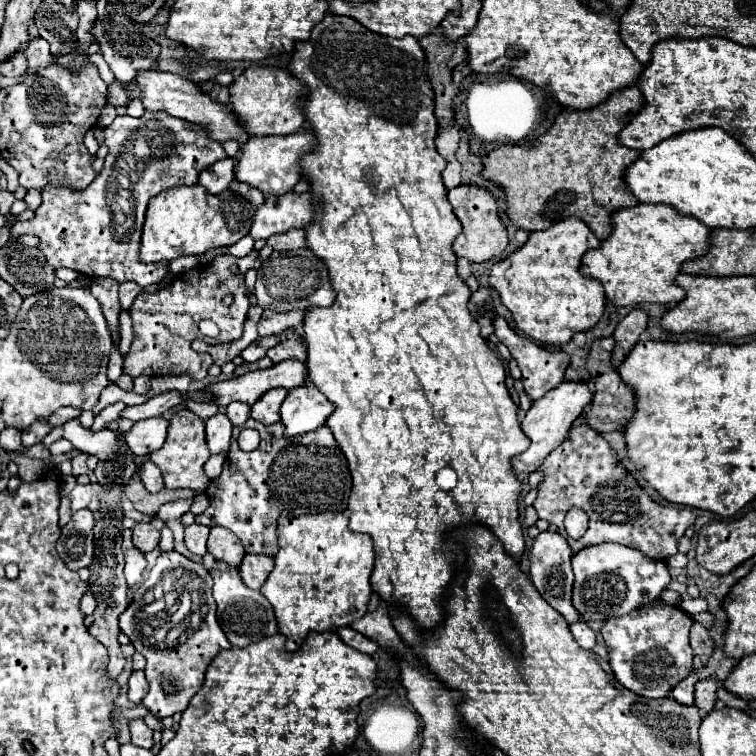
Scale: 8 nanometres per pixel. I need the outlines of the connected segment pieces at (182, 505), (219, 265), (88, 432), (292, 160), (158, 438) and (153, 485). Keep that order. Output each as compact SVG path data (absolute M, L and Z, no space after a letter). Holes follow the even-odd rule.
M179 500L166 503L158 510L158 518L160 520L172 520L172 518L180 518L182 514L186 514L190 510L190 500Z
M252 250L244 258L234 258L228 254L216 256L214 264L204 264L194 270L188 270L174 278L174 282L158 292L140 292L132 304L130 318L134 324L134 340L130 346L130 352L124 356L122 370L130 374L132 378L138 378L140 374L148 376L164 376L164 374L184 374L188 372L194 380L202 380L208 374L208 368L212 364L210 354L200 354L192 350L192 340L200 338L208 344L220 344L238 340L244 332L246 312L250 308L250 300L246 298L246 286L242 276L234 276L232 268L238 268L240 274L244 274L248 268L256 264L258 252ZM226 294L234 296L234 302L230 306L224 306L222 298ZM200 320L212 320L220 328L218 338L206 338L198 330Z
M78 418L62 422L60 428L64 430L66 440L70 440L78 450L98 456L98 460L114 460L114 458L122 458L124 454L118 436L110 428L102 428L102 430L84 428Z
M310 130L288 134L288 136L252 136L238 152L234 176L238 182L244 182L248 186L258 188L264 196L274 194L286 194L294 188L294 184L300 180L300 156L314 146L314 136Z
M146 418L142 422L136 422L130 432L126 432L124 440L128 448L136 456L148 456L150 452L162 448L166 440L166 430L168 430L168 420L164 418Z
M146 462L140 470L140 478L146 486L148 492L160 492L164 490L164 480L162 480L162 474L158 470L158 466L154 466L152 462Z

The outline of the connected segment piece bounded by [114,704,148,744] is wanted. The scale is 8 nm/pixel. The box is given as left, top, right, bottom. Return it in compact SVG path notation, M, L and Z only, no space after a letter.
M142 704L134 706L134 708L126 708L126 706L114 706L114 728L116 728L116 740L120 744L130 742L130 732L128 732L128 724L134 718L144 718L146 716L146 708Z

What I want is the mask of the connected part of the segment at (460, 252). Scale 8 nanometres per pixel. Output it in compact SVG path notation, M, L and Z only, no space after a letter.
M462 184L458 188L448 190L448 200L454 208L456 218L462 224L462 232L454 240L454 252L460 258L468 258L470 262L486 262L492 256L498 256L508 246L508 234L504 224L498 218L498 206L494 196L478 186Z

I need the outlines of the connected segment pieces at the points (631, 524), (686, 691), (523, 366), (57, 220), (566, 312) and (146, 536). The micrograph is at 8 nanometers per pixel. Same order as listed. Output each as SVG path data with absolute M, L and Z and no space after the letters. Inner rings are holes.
M574 424L562 446L554 448L546 462L542 464L544 480L538 486L538 496L534 508L538 516L558 528L572 548L578 552L590 544L616 542L640 550L648 558L666 560L678 552L678 540L684 536L686 528L694 524L694 514L690 508L670 508L656 504L630 476L618 456L610 450L608 442L586 424ZM568 508L582 508L590 522L588 532L580 540L568 538L562 526L562 514Z
M692 672L688 678L678 682L678 686L674 686L674 690L670 690L668 696L678 700L680 704L686 704L686 706L694 704L694 684L696 684L696 680L698 680L698 676Z
M496 318L494 320L494 334L498 336L498 340L510 350L512 358L520 364L520 370L522 370L522 382L524 382L524 390L526 394L532 398L532 400L538 400L542 398L548 390L552 390L554 386L558 386L564 378L564 372L570 364L570 356L566 352L548 352L544 350L542 346L534 344L532 340L524 338L524 336L518 336L504 318Z
M144 112L140 118L118 116L104 128L104 144L108 146L104 168L86 190L62 190L62 186L42 190L42 204L36 208L34 218L12 226L10 236L38 236L38 250L54 270L62 266L88 278L110 276L118 282L134 280L146 288L168 274L168 262L144 264L138 260L138 242L148 200L166 188L196 184L198 174L206 166L228 158L228 154L220 142L210 138L204 126L172 118L166 112Z
M566 218L542 232L532 232L522 248L492 266L488 284L500 294L520 332L536 342L560 346L570 342L576 332L590 330L602 318L602 284L580 274L584 252L596 246L600 246L600 240L580 218Z
M136 522L136 526L132 528L132 540L136 548L140 548L142 552L150 552L158 546L160 532L150 522Z

